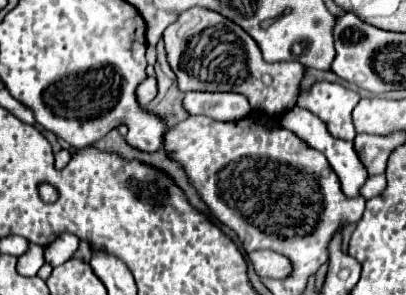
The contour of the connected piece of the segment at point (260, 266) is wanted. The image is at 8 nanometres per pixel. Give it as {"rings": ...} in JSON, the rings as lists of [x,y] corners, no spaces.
{"rings":[[[254,251],[250,253],[250,261],[254,265],[254,271],[260,277],[272,277],[272,279],[284,279],[292,273],[292,265],[286,257],[274,251]]]}

